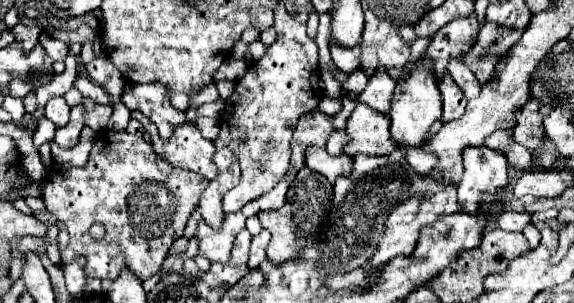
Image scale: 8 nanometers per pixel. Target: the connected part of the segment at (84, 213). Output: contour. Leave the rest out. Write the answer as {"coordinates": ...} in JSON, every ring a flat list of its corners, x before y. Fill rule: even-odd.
{"coordinates":[[104,130,84,168,56,170,44,180,42,200,46,210,68,228,70,242,62,250,64,264,86,256,86,276,90,278,114,280,122,268,130,268,140,280,148,280,162,268,172,242,182,236,206,186,206,178,182,168,164,176,156,166,152,146,144,138],[96,222,106,228,102,240,92,240,88,232]]}

